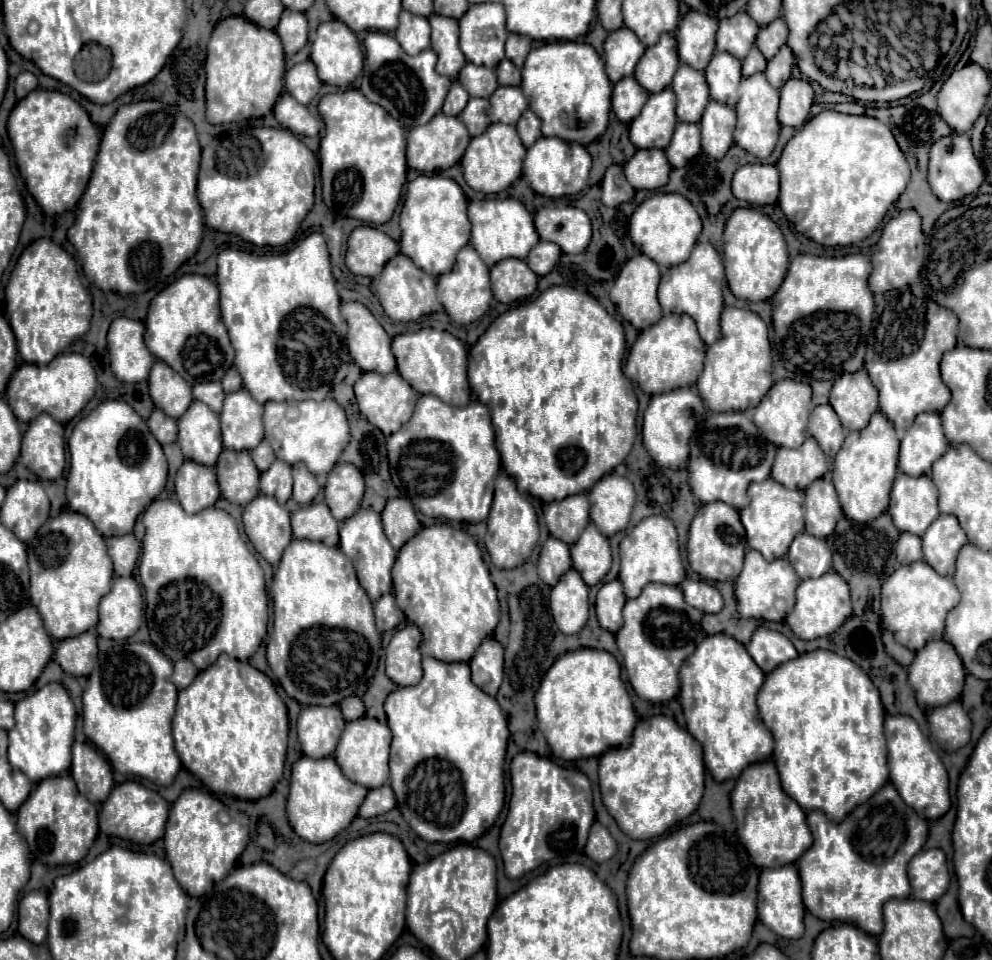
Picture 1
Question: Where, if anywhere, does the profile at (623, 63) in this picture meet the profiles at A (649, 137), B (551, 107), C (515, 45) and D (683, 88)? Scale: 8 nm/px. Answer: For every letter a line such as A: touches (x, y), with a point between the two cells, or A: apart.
A: apart
B: touches (605, 70)
C: apart
D: apart

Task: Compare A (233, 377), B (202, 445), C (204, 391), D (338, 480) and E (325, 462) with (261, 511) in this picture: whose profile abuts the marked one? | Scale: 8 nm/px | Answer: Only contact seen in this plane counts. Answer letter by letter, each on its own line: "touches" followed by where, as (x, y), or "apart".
A: apart
B: apart
C: apart
D: apart
E: apart

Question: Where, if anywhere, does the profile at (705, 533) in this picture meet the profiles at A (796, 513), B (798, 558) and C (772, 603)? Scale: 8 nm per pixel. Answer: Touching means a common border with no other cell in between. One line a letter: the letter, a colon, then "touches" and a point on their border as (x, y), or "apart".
A: touches (743, 527)
B: apart
C: touches (742, 565)

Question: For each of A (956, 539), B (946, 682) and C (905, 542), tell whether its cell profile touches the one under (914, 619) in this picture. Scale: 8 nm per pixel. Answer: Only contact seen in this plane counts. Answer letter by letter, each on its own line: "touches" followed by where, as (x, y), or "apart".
A: touches (936, 569)
B: touches (927, 642)
C: touches (911, 562)

